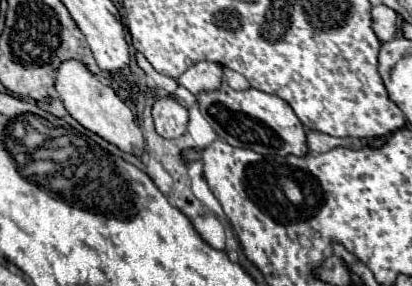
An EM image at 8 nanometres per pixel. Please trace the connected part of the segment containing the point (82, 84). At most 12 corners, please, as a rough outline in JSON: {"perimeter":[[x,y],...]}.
{"perimeter":[[67,60],[55,90],[67,112],[119,150],[141,156],[143,132],[101,76]]}

